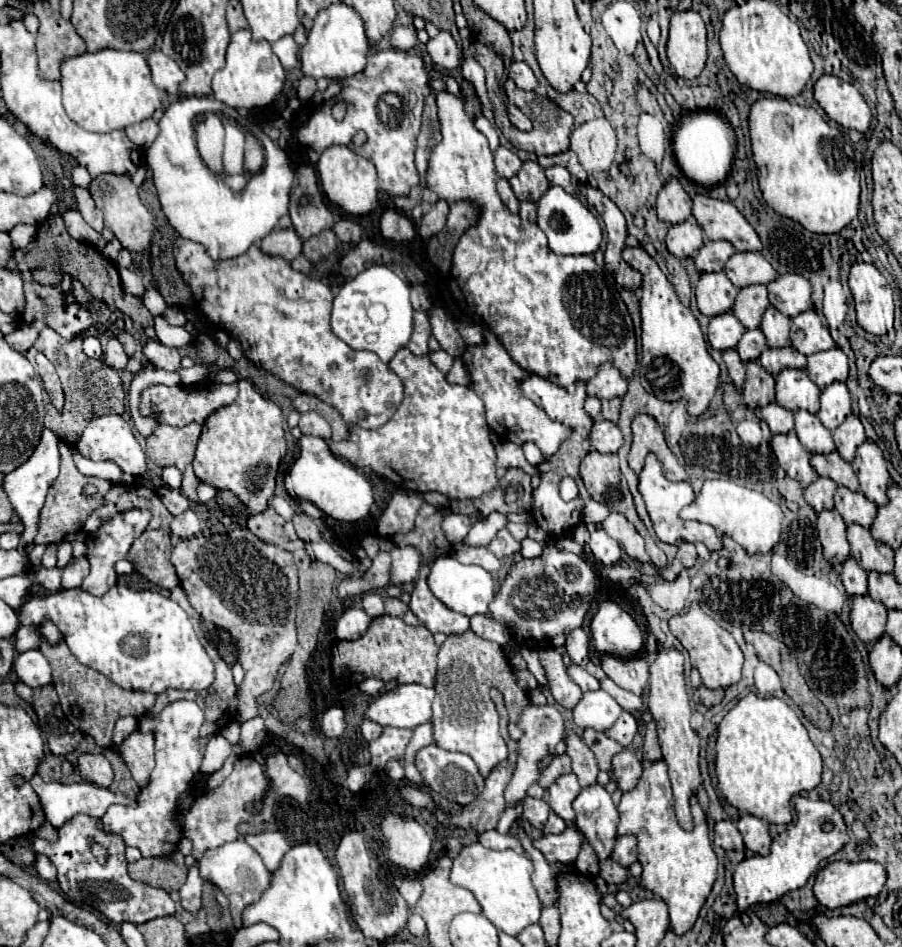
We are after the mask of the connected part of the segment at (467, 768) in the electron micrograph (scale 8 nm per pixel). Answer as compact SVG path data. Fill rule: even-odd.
M429 745L417 753L417 769L433 791L437 791L439 795L443 795L445 799L449 799L453 803L469 805L483 791L483 777L475 765L475 761L465 753L451 753L437 745Z

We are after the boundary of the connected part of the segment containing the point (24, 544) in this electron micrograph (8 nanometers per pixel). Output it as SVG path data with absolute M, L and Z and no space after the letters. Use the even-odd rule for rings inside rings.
M43 429L41 435L41 443L37 445L35 453L27 459L27 463L23 463L21 467L17 467L13 473L5 475L5 483L3 483L3 491L7 493L9 503L13 505L19 521L23 523L25 531L21 535L21 541L17 545L17 551L27 555L33 549L33 537L37 535L37 527L39 527L39 511L45 503L45 495L47 489L51 485L51 481L55 481L55 477L59 475L59 437L51 431L51 429Z

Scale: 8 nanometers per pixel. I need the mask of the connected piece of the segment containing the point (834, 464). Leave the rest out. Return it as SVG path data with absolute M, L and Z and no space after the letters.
M833 451L829 455L813 455L811 465L821 477L829 477L837 485L843 485L843 487L847 487L851 491L859 489L859 481L857 481L855 471L851 469L851 463L843 461L837 451Z

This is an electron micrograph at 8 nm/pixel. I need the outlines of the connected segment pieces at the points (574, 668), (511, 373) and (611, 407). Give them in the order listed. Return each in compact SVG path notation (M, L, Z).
M567 663L567 675L569 675L583 691L595 691L595 689L599 689L599 681L597 681L593 675L589 675L583 665Z
M485 331L485 345L467 347L463 361L471 375L473 391L485 403L487 425L499 435L501 441L513 441L517 445L531 441L541 449L545 457L551 457L559 449L559 445L571 435L571 429L551 421L543 409L539 409L533 401L523 397L519 381L529 375L523 369L519 369L519 365L509 357L509 353L503 349L499 339L491 331Z
M615 397L611 401L603 401L603 419L617 423L617 419L619 419L619 405L621 405L619 397Z

